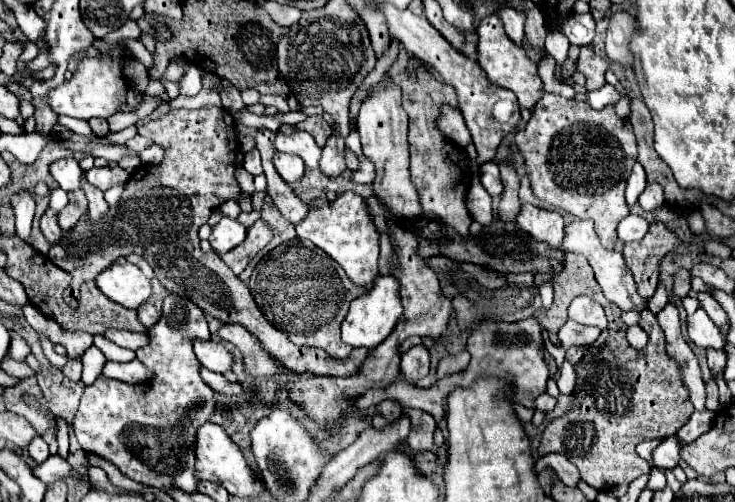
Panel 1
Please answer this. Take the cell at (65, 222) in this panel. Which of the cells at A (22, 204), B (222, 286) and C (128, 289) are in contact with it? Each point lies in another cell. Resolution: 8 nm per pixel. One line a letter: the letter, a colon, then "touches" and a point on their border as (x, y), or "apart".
A: apart
B: touches (74, 225)
C: apart

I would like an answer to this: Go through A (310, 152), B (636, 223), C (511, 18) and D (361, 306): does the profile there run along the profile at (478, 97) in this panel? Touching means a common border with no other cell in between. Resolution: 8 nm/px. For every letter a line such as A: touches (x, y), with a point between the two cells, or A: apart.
A: apart
B: apart
C: apart
D: apart

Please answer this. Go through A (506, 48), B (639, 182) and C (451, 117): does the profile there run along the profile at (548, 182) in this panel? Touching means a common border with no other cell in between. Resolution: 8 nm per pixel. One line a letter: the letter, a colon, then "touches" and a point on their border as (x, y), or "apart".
A: touches (538, 101)
B: touches (626, 185)
C: apart

